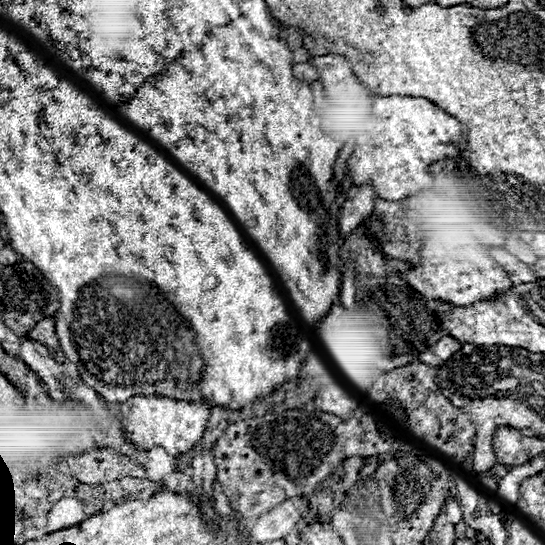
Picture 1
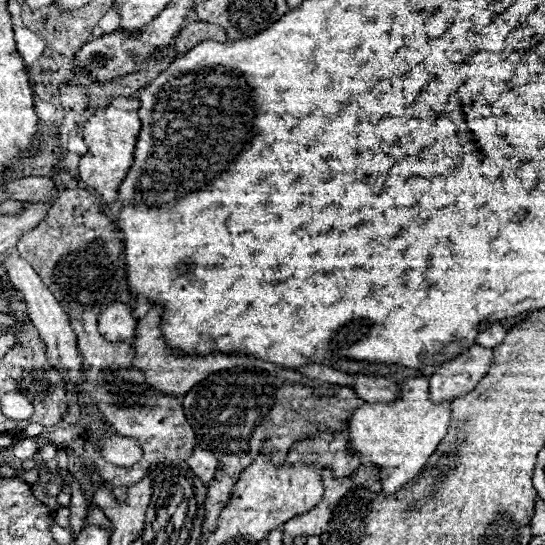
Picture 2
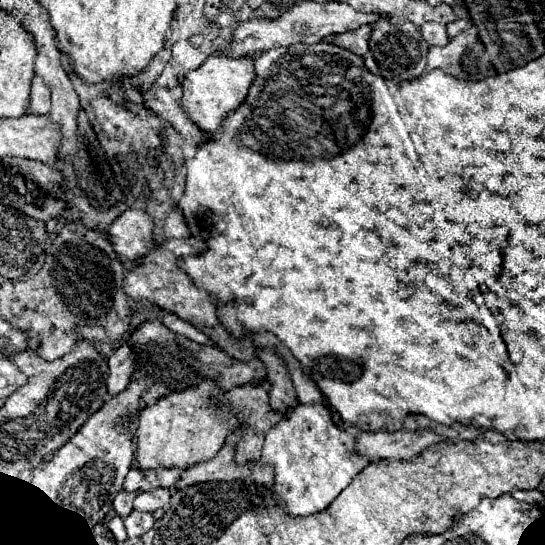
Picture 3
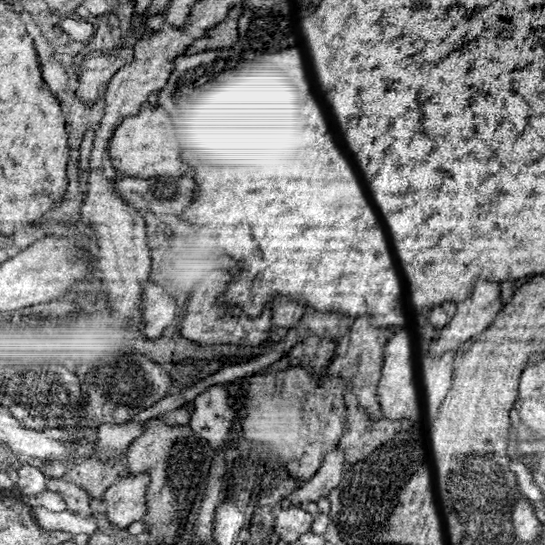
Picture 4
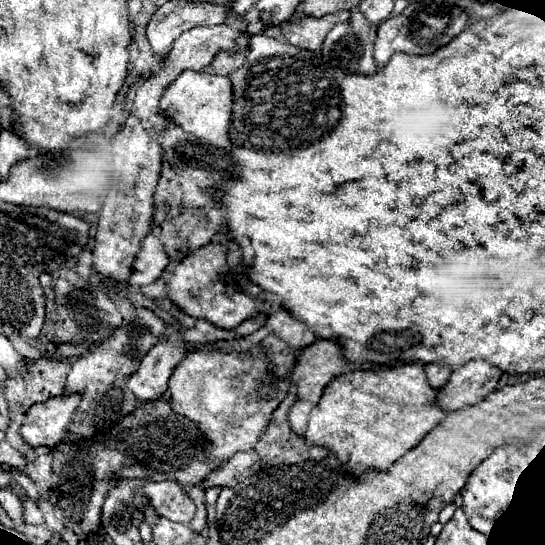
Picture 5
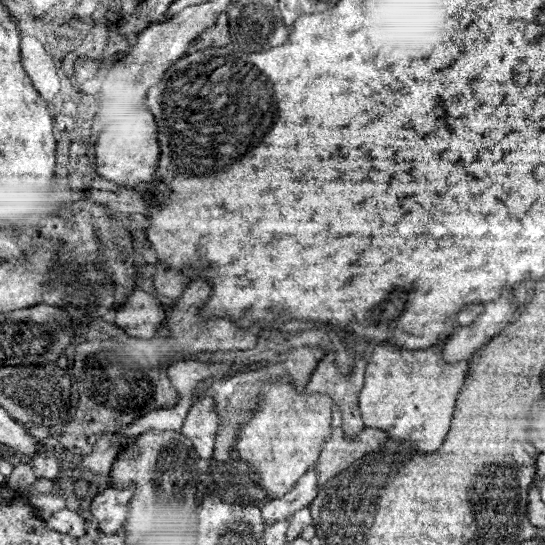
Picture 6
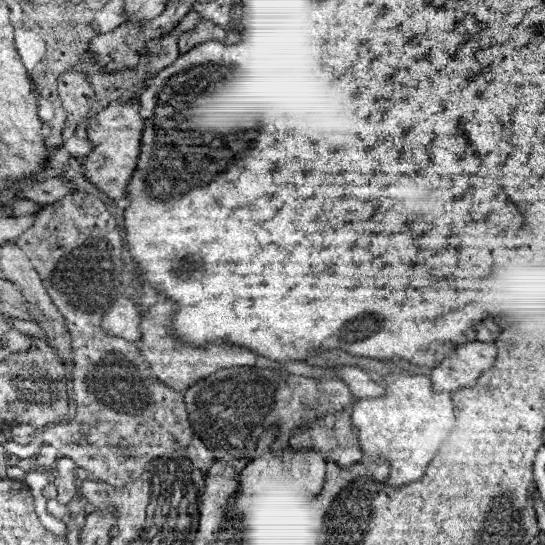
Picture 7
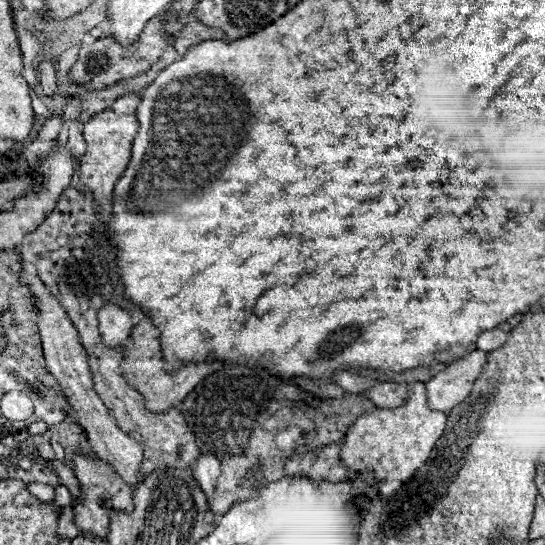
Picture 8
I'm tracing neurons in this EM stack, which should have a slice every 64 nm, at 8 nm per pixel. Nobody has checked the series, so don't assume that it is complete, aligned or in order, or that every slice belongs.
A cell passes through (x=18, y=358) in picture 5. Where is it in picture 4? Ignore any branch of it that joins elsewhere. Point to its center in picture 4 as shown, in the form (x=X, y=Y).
(x=4, y=428)

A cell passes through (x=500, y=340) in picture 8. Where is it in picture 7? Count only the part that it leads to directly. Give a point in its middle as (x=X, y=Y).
(x=488, y=332)

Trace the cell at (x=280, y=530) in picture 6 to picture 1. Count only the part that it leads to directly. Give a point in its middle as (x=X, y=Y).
(x=544, y=267)

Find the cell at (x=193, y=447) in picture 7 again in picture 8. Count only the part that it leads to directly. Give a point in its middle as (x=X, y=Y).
(x=206, y=470)

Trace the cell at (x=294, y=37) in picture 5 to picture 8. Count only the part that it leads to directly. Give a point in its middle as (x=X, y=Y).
(x=194, y=34)

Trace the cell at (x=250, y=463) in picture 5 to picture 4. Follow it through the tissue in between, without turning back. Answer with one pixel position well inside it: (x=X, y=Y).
(x=324, y=481)

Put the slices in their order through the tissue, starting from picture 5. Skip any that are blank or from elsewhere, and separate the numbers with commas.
5, 4, 6, 3, 1, 7, 2, 8

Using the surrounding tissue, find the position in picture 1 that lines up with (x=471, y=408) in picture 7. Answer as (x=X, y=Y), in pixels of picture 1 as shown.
(x=395, y=76)

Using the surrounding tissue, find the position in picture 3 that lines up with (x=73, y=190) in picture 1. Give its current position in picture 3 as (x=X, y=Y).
(x=454, y=148)

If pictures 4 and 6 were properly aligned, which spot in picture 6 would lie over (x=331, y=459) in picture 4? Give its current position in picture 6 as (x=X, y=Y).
(x=313, y=463)

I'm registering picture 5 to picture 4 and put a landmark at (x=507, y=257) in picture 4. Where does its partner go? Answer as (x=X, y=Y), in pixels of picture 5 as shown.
(x=513, y=352)

